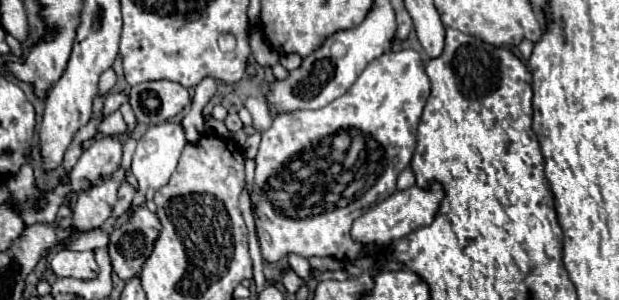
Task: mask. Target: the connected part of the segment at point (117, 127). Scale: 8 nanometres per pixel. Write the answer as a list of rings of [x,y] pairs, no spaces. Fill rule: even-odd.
[[[120,110],[104,116],[102,122],[100,122],[100,126],[98,126],[98,132],[100,134],[124,134],[126,132],[126,124],[122,120]]]

